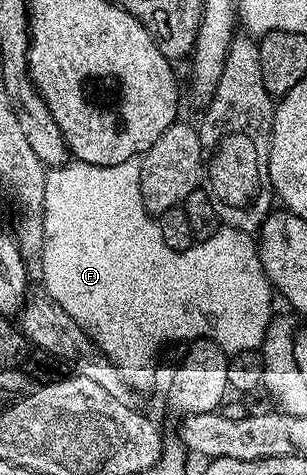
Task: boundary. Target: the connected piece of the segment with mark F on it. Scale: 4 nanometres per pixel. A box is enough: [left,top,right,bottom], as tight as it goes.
[40,160,274,393]

